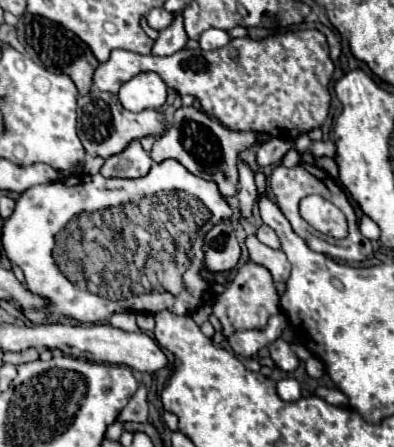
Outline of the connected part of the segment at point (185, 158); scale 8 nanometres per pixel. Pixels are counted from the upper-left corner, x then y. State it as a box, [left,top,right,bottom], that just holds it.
[150,107,272,197]

